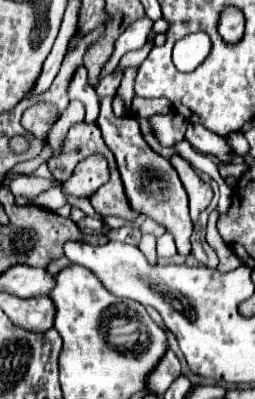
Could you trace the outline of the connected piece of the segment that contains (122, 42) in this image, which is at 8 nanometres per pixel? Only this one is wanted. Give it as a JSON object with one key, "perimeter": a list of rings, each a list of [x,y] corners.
{"perimeter":[[[147,16],[141,18],[141,20],[135,20],[131,26],[127,26],[127,30],[117,38],[115,52],[113,52],[107,68],[101,72],[101,78],[107,76],[109,72],[113,72],[117,68],[117,64],[119,64],[119,60],[121,60],[123,54],[127,54],[129,50],[137,50],[137,48],[141,48],[145,44],[151,26],[153,26],[153,22]]]}

